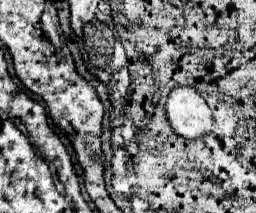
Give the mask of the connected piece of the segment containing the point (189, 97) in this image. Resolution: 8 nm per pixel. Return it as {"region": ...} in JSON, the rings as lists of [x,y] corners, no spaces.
{"region":[[[192,87],[172,89],[166,101],[166,117],[174,131],[184,139],[196,139],[214,129],[208,103]]]}

